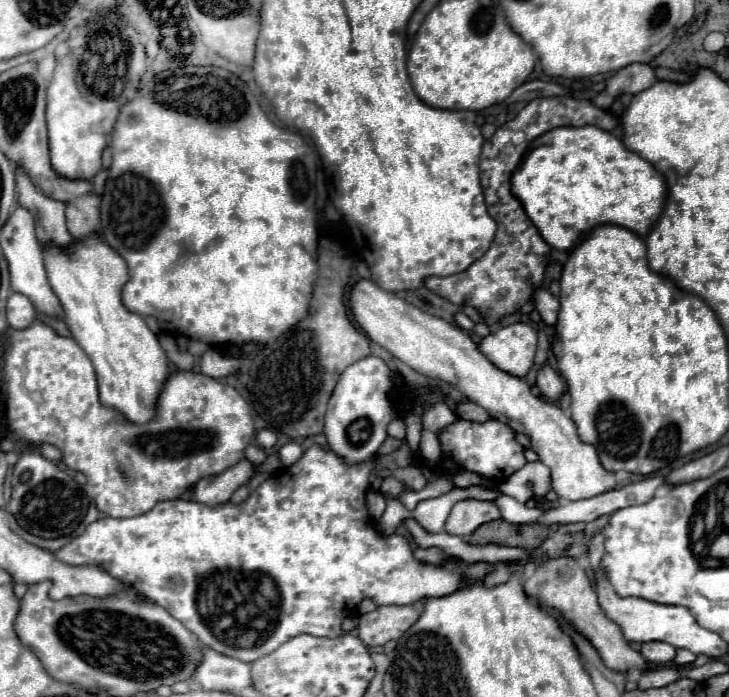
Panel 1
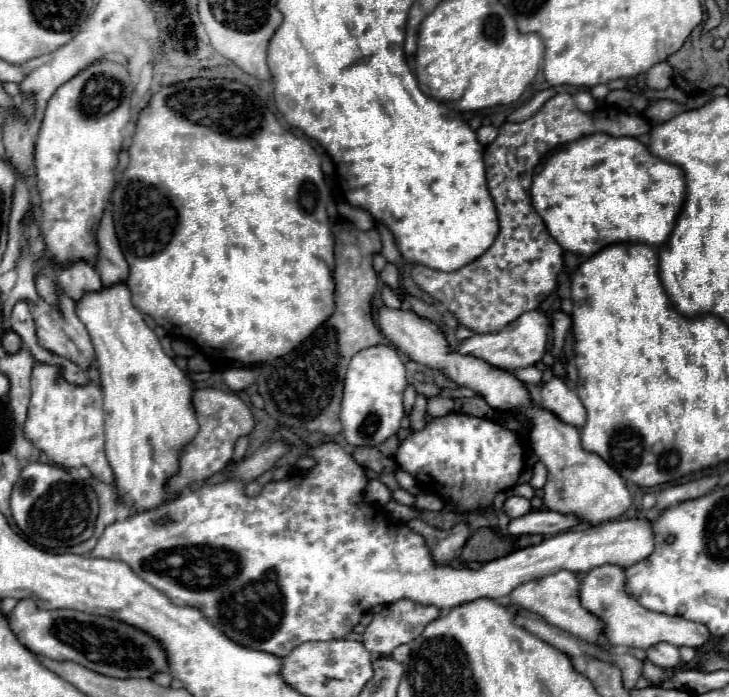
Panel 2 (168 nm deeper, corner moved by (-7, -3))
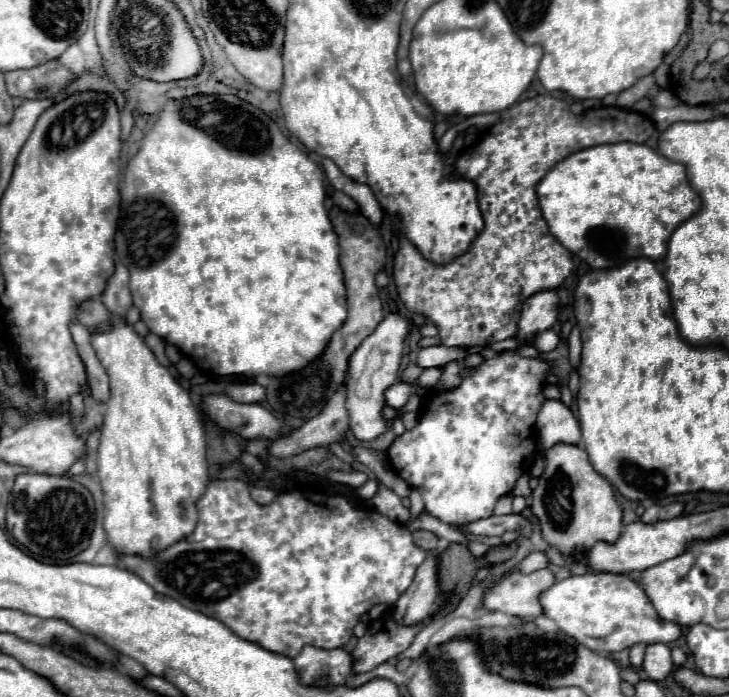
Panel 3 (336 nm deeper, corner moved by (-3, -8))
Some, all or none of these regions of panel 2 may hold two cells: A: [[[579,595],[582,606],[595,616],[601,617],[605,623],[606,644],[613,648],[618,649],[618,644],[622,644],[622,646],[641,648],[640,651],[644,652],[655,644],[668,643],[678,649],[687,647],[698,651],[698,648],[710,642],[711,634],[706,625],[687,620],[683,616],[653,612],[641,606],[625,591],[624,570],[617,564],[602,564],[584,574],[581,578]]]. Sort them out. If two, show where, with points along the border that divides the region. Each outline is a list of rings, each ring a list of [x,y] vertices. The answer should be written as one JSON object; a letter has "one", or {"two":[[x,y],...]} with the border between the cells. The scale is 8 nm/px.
{"A":"one"}

